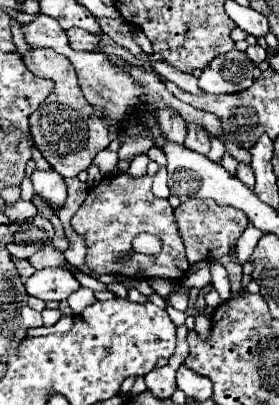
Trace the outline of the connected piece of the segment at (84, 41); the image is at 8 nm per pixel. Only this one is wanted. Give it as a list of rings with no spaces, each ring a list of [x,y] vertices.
[[[69,29],[67,35],[69,35],[71,47],[73,49],[83,49],[83,51],[95,51],[100,41],[99,36],[85,33],[81,29]]]

